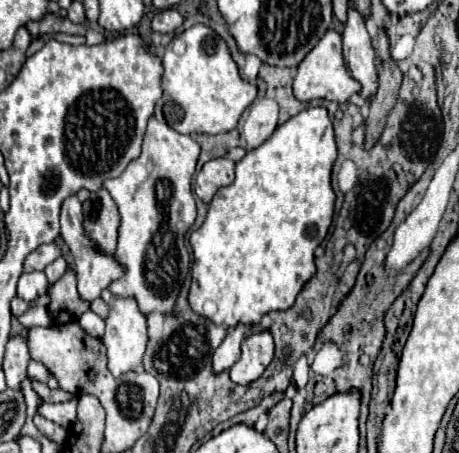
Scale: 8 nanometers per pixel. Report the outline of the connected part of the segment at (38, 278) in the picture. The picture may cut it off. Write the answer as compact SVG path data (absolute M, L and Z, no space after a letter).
M30 271L22 273L18 279L18 297L24 301L32 301L40 295L46 295L48 291L48 279L44 271Z

